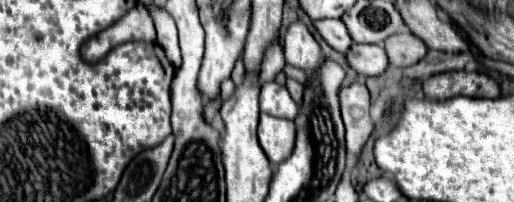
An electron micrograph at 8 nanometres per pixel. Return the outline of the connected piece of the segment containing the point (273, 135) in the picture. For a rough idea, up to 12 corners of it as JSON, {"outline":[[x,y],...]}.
{"outline":[[261,114],[259,144],[271,166],[293,152],[295,124]]}

